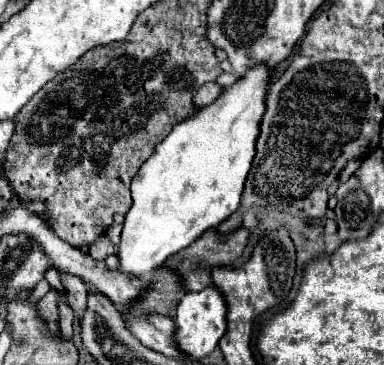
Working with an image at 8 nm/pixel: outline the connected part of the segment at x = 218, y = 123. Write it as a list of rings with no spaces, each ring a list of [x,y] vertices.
[[[265,65],[247,71],[247,75],[235,85],[227,87],[213,105],[207,105],[183,123],[177,123],[173,131],[155,147],[155,153],[143,163],[131,183],[133,205],[125,213],[123,233],[117,249],[119,269],[123,273],[139,277],[161,269],[171,255],[189,247],[197,237],[209,229],[215,229],[237,211],[243,183],[255,155],[255,139],[259,135],[259,121],[263,117],[263,103],[267,93],[265,87],[269,79],[271,73],[267,73]]]

